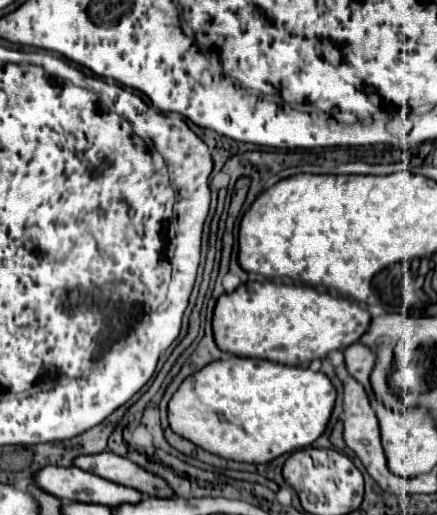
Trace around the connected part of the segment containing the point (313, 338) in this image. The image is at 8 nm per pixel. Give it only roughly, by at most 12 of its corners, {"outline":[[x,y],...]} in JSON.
{"outline":[[273,280],[217,300],[223,352],[307,366],[369,328],[353,300]]}

